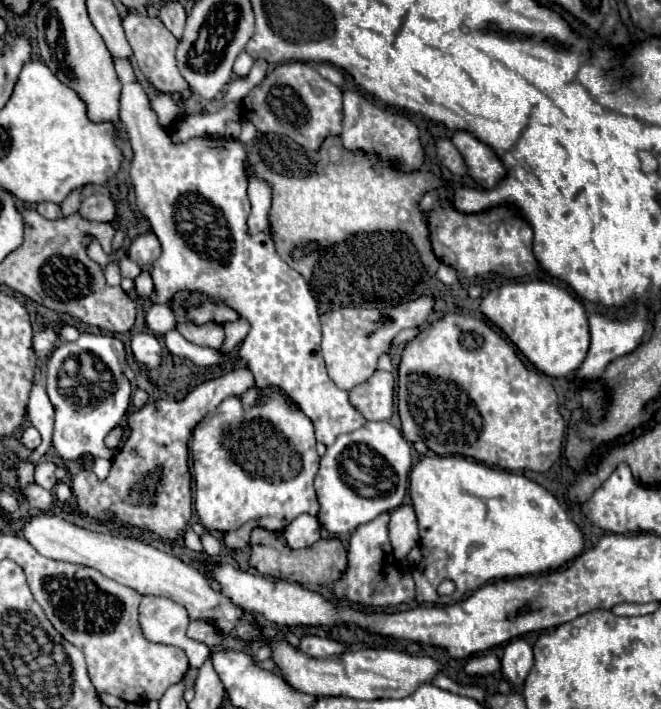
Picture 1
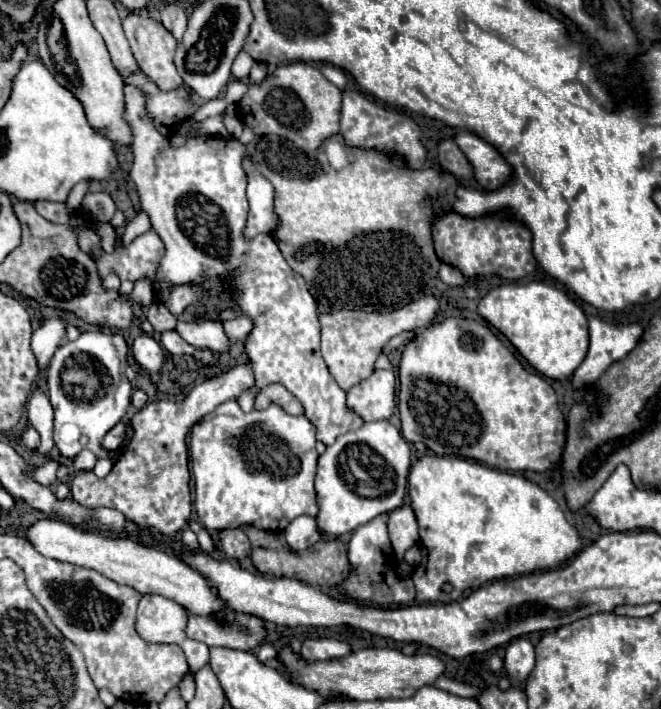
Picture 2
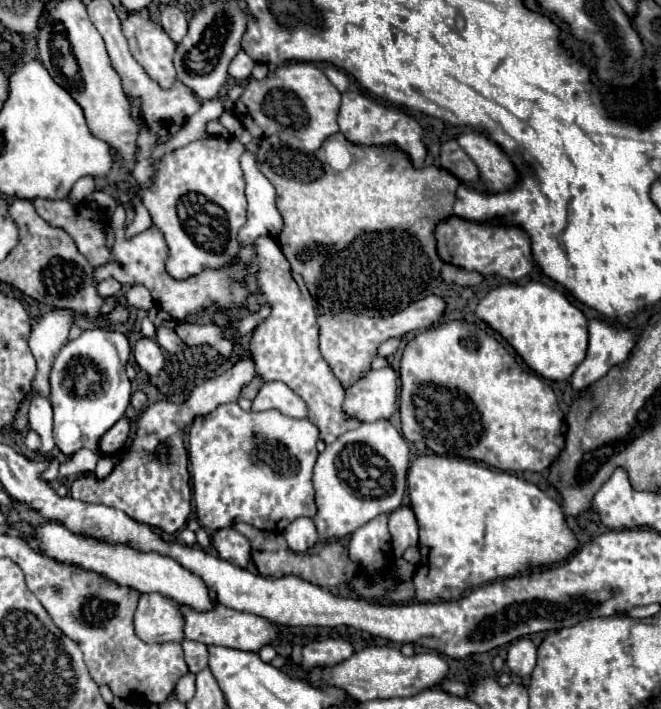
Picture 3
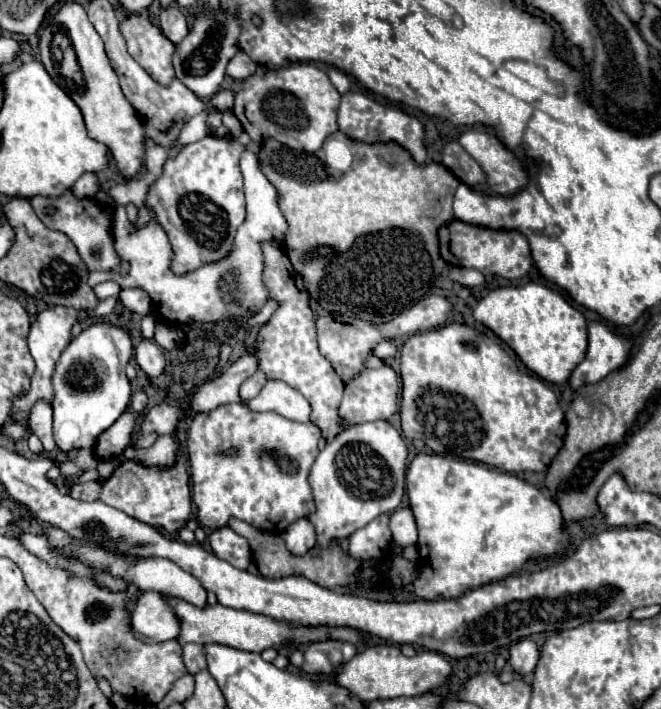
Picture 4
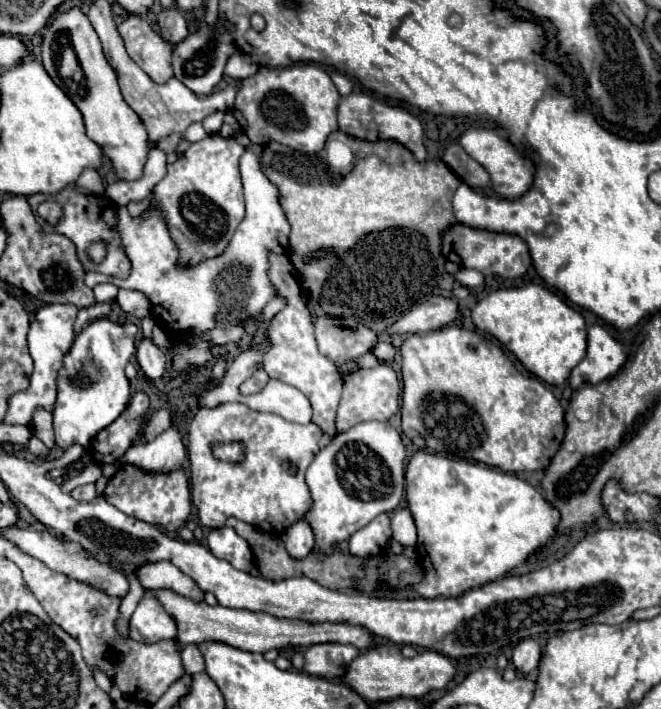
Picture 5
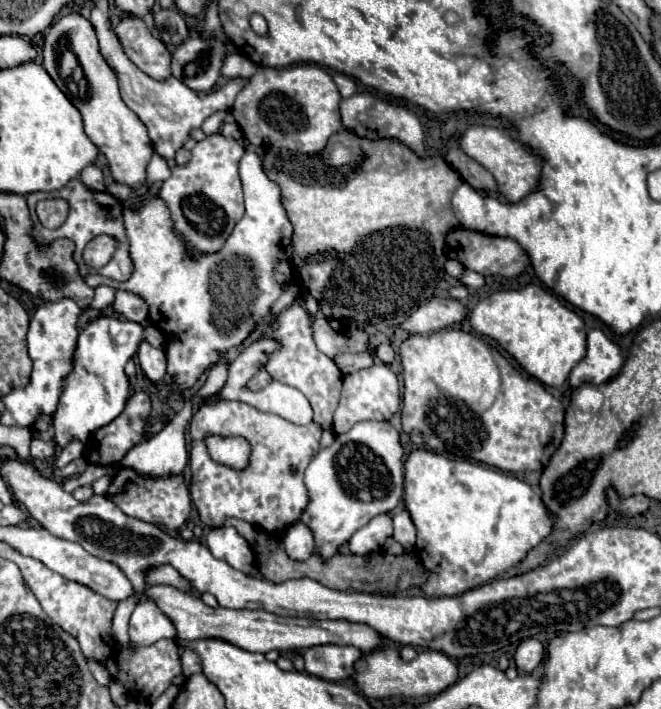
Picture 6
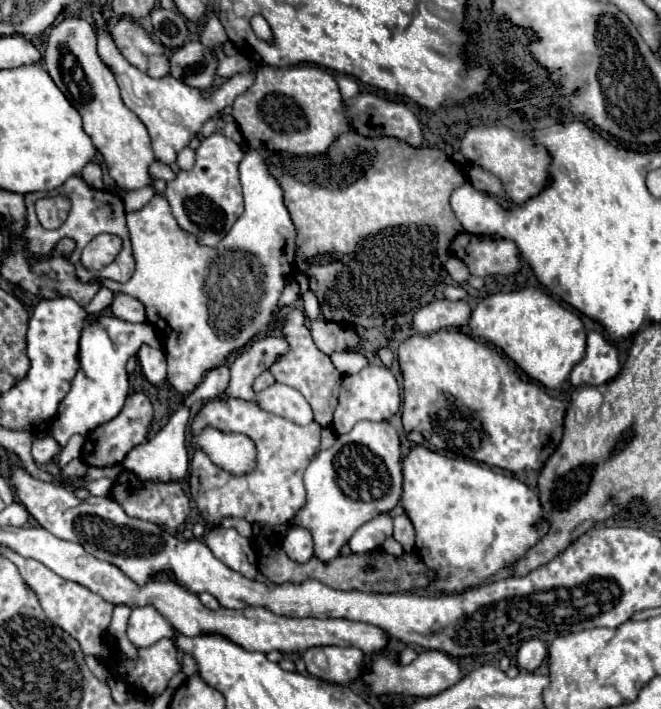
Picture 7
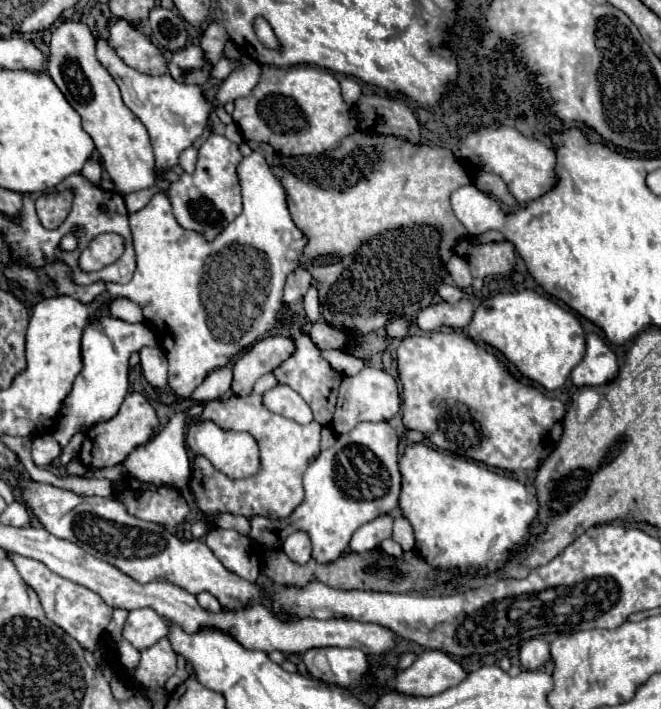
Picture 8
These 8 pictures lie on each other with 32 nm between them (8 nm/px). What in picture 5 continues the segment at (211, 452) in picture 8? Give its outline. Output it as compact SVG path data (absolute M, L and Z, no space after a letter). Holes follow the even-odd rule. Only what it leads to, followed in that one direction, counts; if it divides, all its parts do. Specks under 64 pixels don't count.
M216 442L212 444L212 454L218 458L218 460L224 460L224 462L242 462L244 460L244 444L240 442Z

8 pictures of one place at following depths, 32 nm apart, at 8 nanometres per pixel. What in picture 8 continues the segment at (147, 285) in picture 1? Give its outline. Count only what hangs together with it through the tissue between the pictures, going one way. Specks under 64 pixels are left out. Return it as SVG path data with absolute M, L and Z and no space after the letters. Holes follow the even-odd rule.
M118 298L110 304L110 314L114 318L120 318L124 322L144 322L144 316L140 312L140 306L130 302L130 300L124 300L124 298Z

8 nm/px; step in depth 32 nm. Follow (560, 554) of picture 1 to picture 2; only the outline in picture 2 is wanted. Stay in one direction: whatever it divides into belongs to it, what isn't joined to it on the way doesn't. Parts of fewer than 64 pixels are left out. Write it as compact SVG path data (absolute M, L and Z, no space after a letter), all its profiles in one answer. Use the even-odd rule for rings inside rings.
M436 454L422 456L416 460L416 466L412 464L410 468L408 494L412 500L412 510L416 506L414 514L418 514L420 526L422 562L412 572L418 604L460 600L466 590L476 590L488 580L556 568L582 548L576 528L566 522L566 516L556 500L538 484L520 474L486 468L476 460ZM444 584L452 586L450 594L442 590Z

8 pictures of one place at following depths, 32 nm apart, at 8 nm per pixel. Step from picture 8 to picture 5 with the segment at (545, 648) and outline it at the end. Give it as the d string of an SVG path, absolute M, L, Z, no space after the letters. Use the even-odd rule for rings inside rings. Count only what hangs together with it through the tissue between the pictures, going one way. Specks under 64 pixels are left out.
M524 638L516 648L514 648L514 654L512 654L512 662L516 666L516 670L520 674L530 674L538 662L540 662L540 656L542 656L542 648L536 640L532 638Z

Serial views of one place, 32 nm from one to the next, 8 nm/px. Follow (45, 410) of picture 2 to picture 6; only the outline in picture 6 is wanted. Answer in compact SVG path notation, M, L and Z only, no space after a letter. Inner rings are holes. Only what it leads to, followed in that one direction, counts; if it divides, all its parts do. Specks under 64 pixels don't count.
M40 416L34 424L34 436L42 440L52 440L52 420L50 416Z

